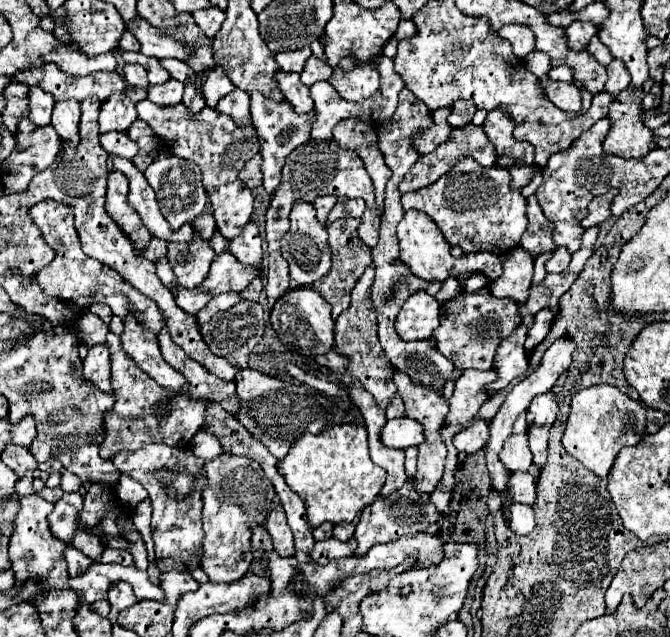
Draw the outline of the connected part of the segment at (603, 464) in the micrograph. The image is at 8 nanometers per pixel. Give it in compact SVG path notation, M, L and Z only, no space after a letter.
M595 385L579 391L571 401L569 421L563 433L565 451L591 469L597 477L607 477L617 453L625 445L637 445L645 433L645 407L613 385Z

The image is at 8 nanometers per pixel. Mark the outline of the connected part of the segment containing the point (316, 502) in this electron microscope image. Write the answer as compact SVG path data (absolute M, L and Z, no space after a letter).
M353 423L331 425L321 435L301 437L297 445L291 445L287 457L279 461L279 469L287 485L303 499L309 525L313 527L323 521L353 521L357 513L379 497L385 483L385 469L369 459L365 427Z

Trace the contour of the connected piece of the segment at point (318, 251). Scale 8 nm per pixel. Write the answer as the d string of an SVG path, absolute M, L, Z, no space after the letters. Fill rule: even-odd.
M297 203L289 219L291 219L291 229L281 239L281 251L289 263L291 285L313 285L331 271L331 249L327 243L327 231L315 219L315 209L311 203Z

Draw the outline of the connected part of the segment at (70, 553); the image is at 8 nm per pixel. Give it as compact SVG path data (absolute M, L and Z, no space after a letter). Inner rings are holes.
M67 547L65 549L65 559L67 559L67 567L69 567L69 575L71 577L83 575L85 569L89 565L93 565L93 561L89 557L85 557L79 549L73 549L73 547Z

